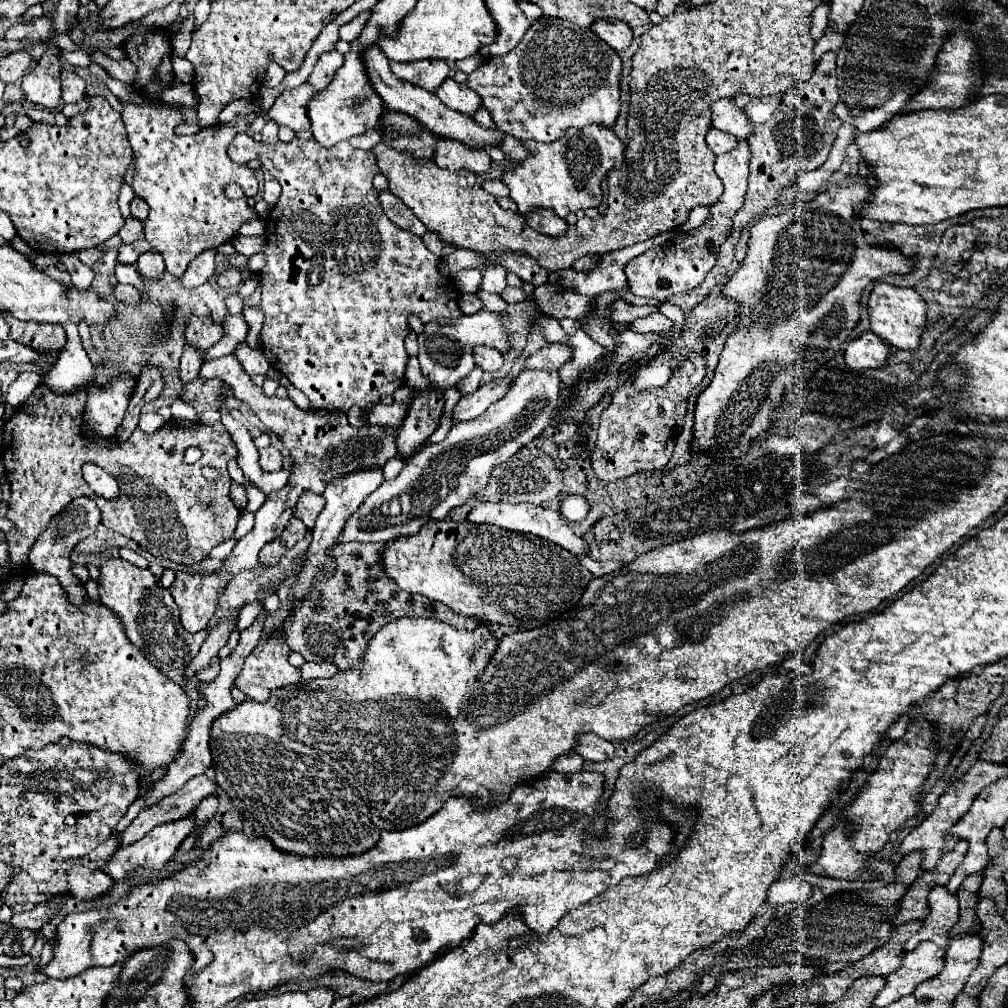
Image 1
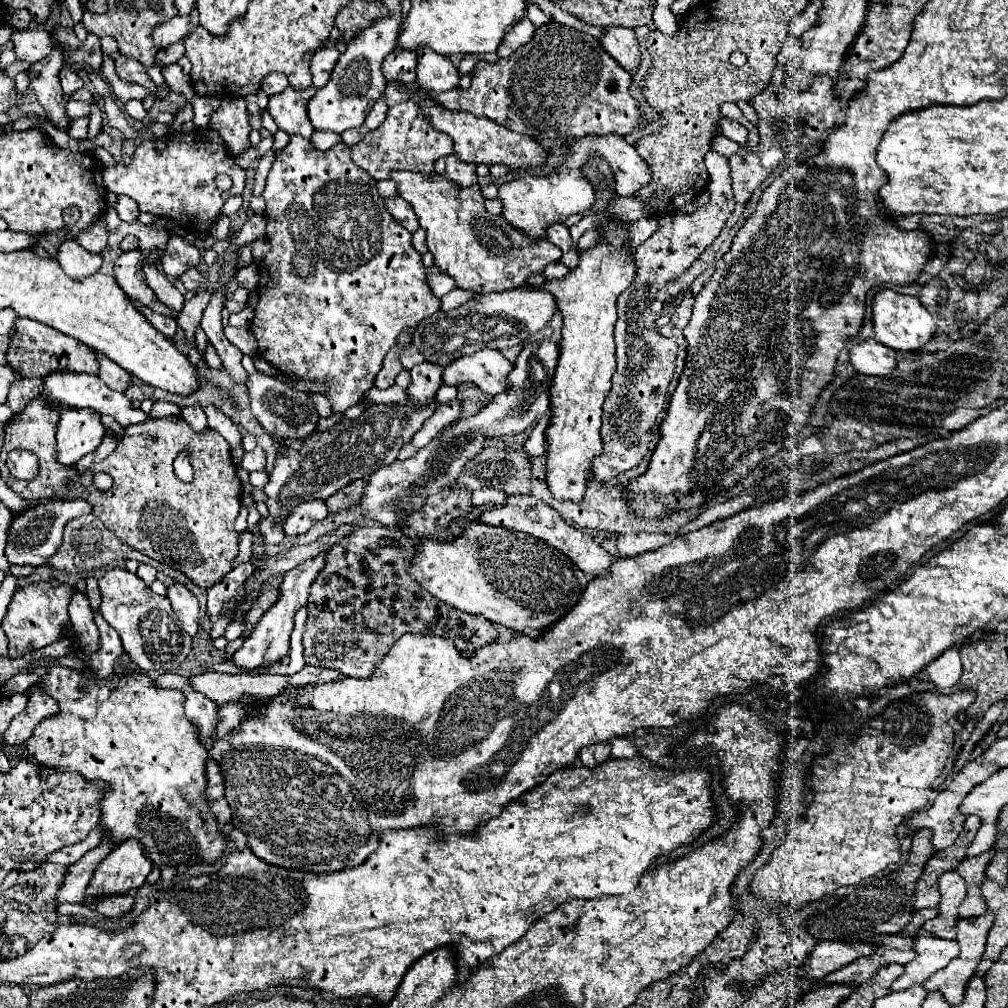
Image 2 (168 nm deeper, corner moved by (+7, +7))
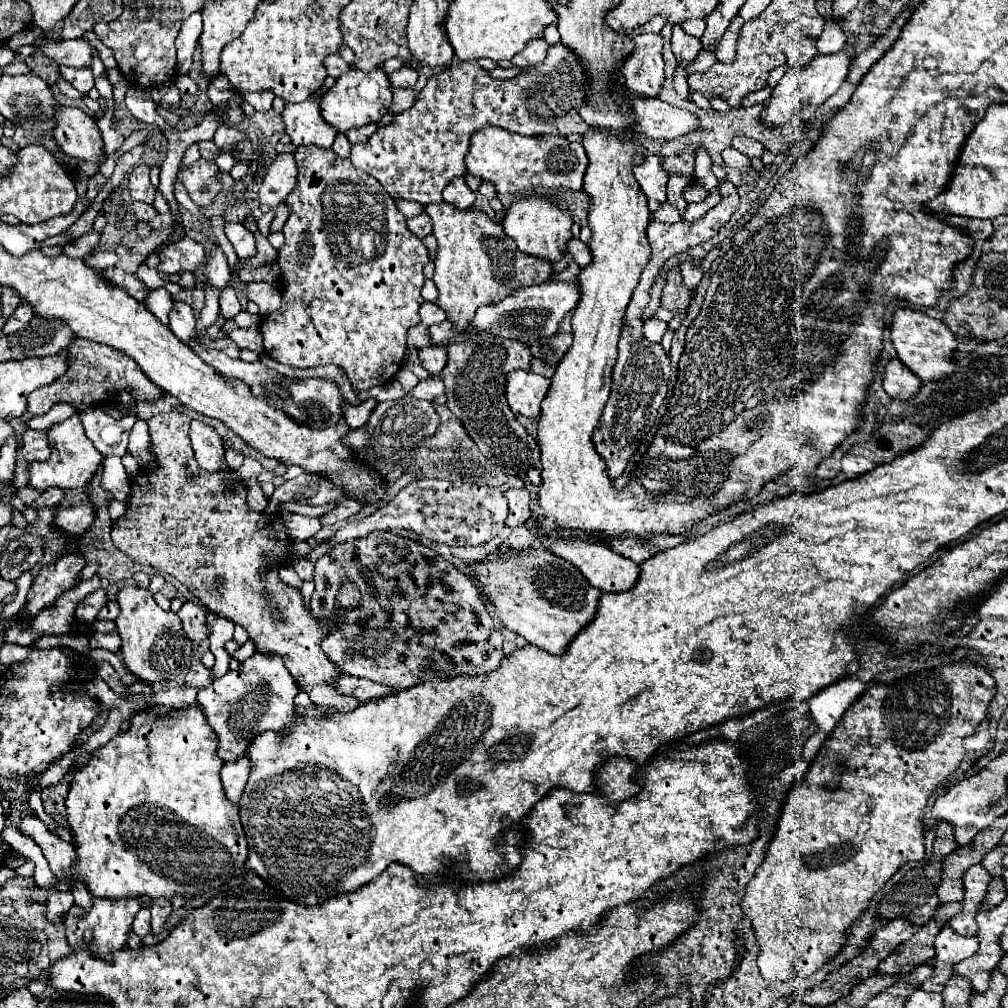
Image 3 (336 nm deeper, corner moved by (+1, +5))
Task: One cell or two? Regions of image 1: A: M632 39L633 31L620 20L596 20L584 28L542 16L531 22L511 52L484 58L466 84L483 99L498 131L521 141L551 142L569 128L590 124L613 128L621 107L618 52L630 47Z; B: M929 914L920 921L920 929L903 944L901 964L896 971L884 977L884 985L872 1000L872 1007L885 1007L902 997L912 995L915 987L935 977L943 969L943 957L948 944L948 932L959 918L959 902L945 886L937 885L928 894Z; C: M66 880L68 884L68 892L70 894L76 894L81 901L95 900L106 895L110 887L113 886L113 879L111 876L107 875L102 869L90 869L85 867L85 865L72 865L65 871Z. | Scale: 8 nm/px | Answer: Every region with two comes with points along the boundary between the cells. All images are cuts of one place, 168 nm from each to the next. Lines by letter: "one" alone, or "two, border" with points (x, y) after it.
A: two, border (588, 28), (603, 41), (617, 52)
B: two, border (944, 950), (928, 939), (922, 940), (914, 948), (904, 952)
C: one

